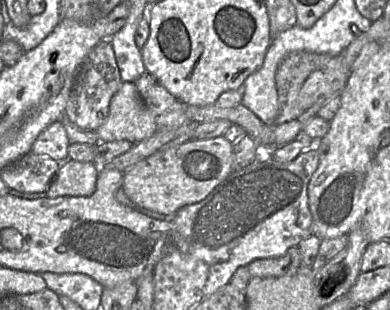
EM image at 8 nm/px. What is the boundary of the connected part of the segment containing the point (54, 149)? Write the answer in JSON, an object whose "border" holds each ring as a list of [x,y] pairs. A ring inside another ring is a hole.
{"border":[[[62,120],[47,126],[34,141],[31,152],[48,156],[60,164],[68,159],[70,141]]]}

